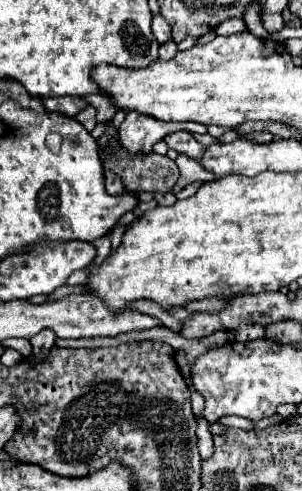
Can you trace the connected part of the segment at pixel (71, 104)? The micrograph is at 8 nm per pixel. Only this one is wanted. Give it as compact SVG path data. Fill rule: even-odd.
M61 96L61 98L43 98L43 104L51 112L63 112L67 116L77 116L87 108L87 102L79 96Z

